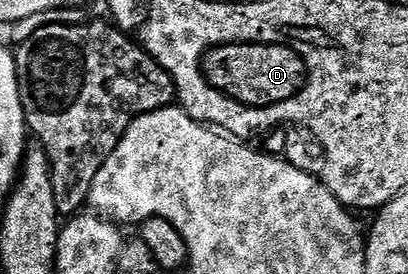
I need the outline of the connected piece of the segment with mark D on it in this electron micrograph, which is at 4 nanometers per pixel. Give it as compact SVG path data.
M224 43L204 52L204 79L212 88L247 107L266 108L303 92L308 67L296 51L282 43Z

